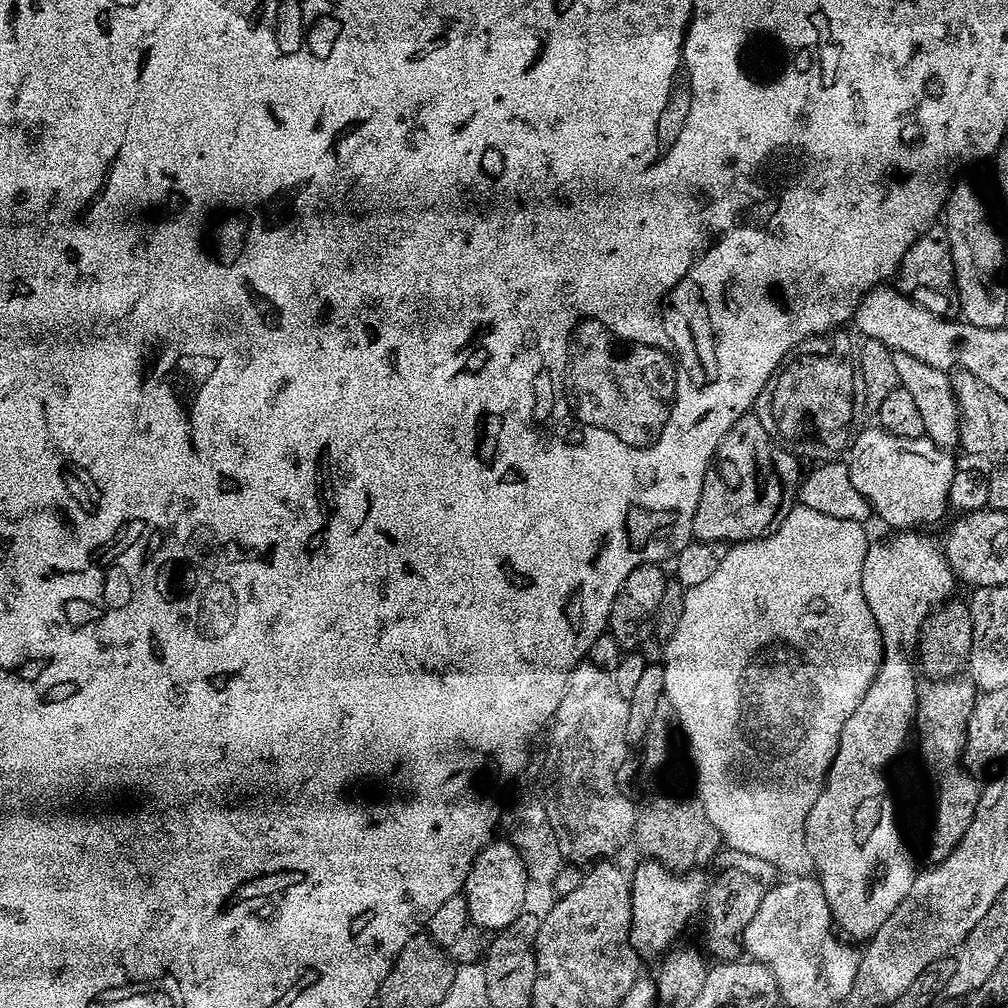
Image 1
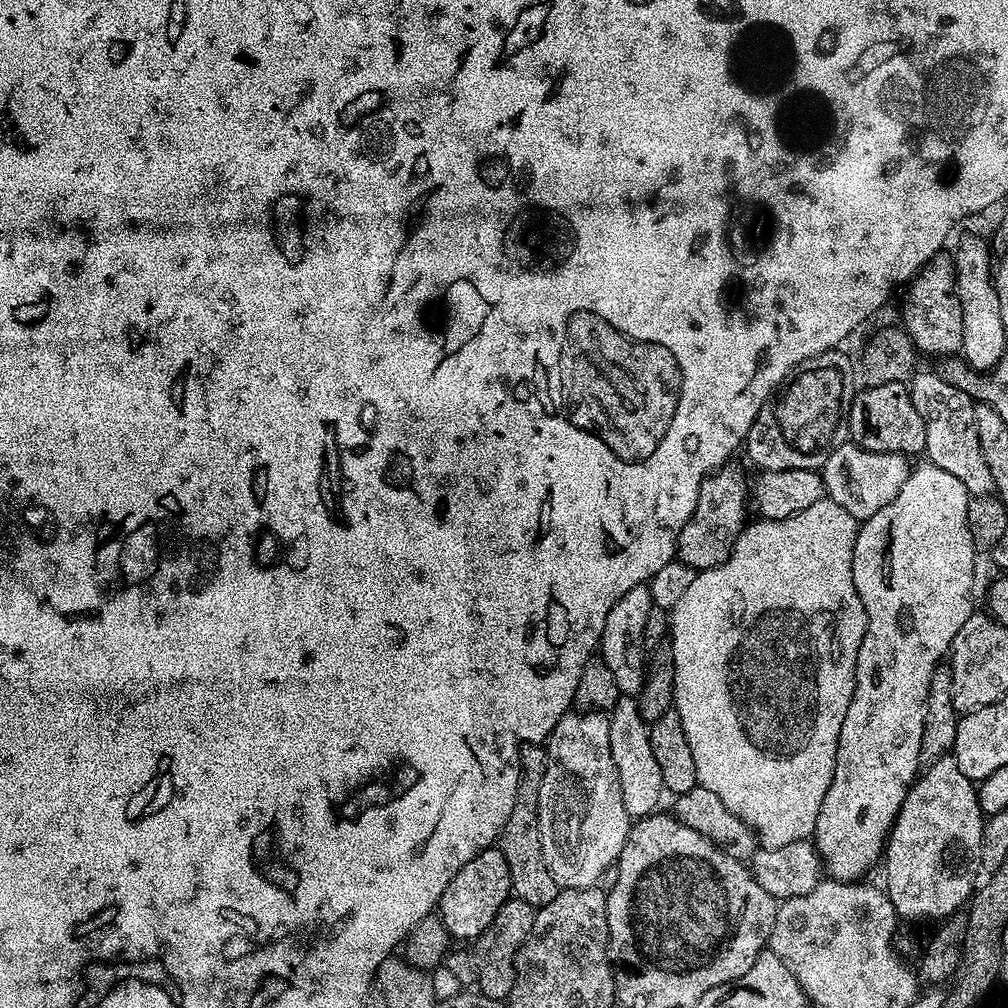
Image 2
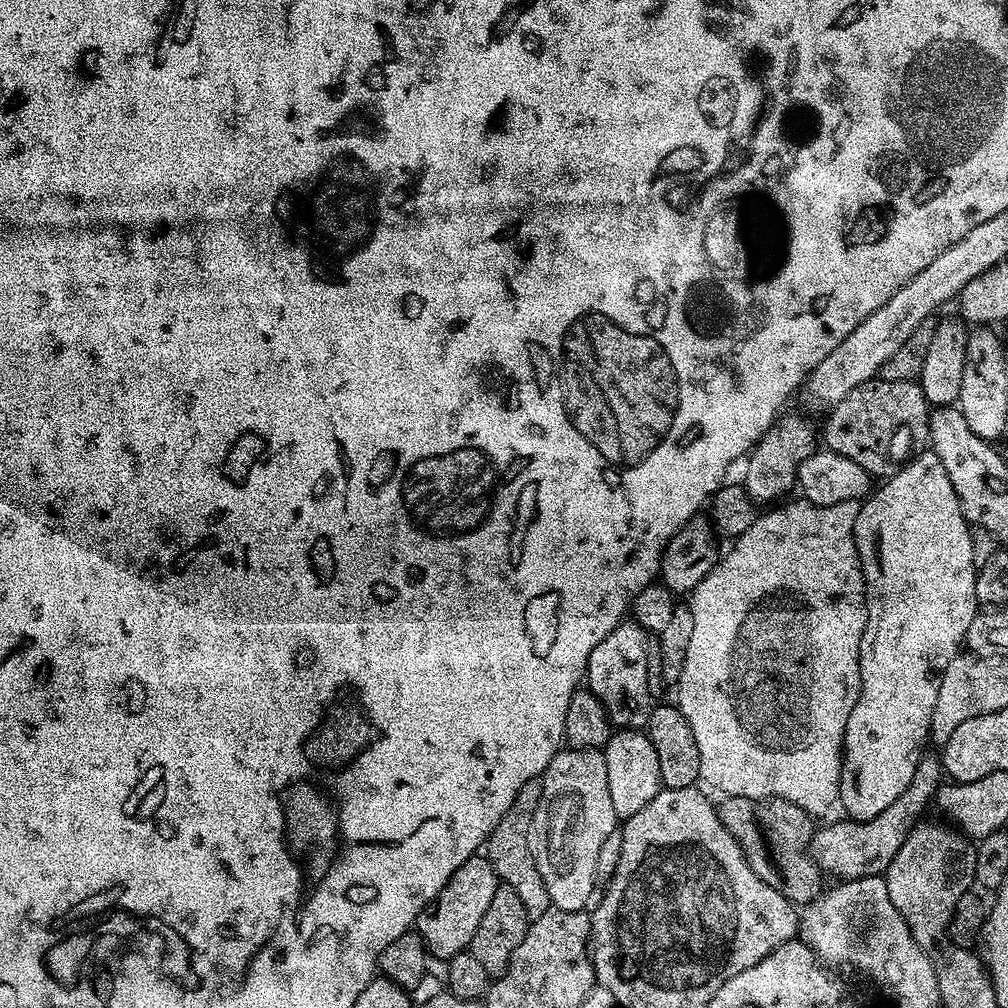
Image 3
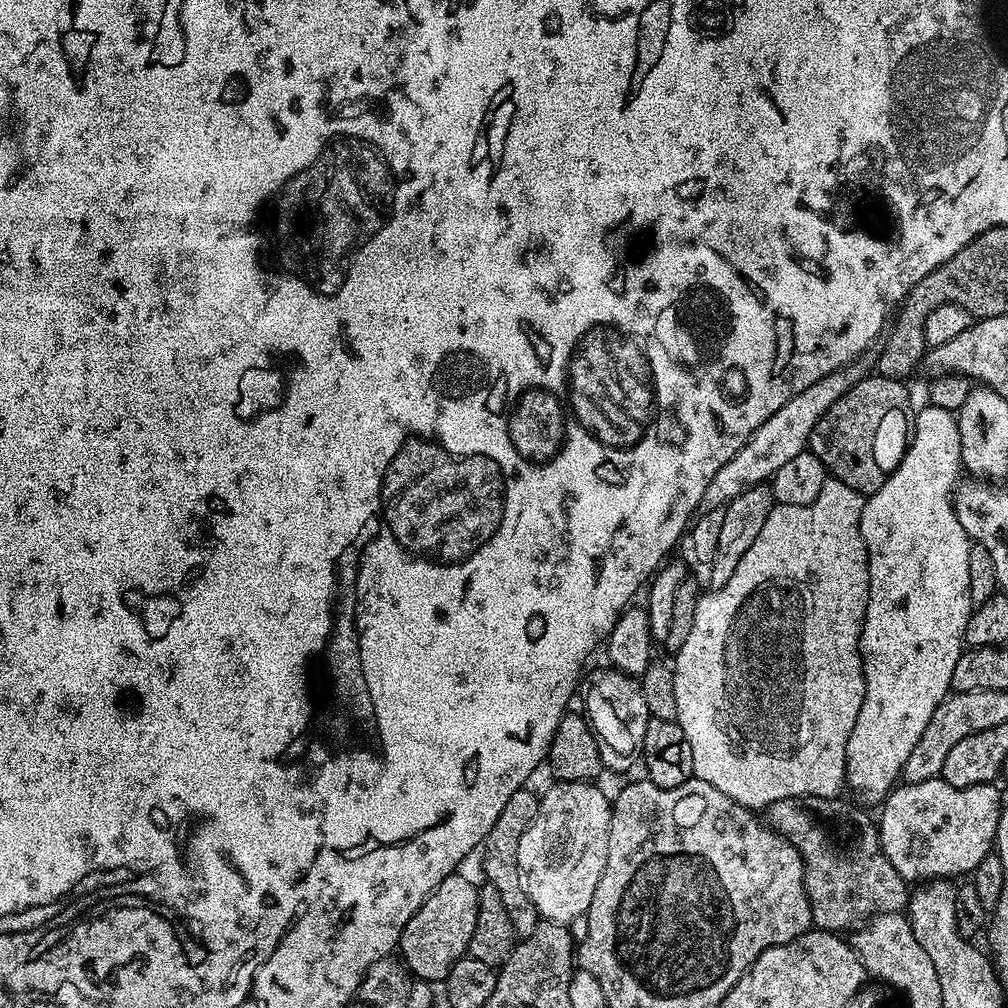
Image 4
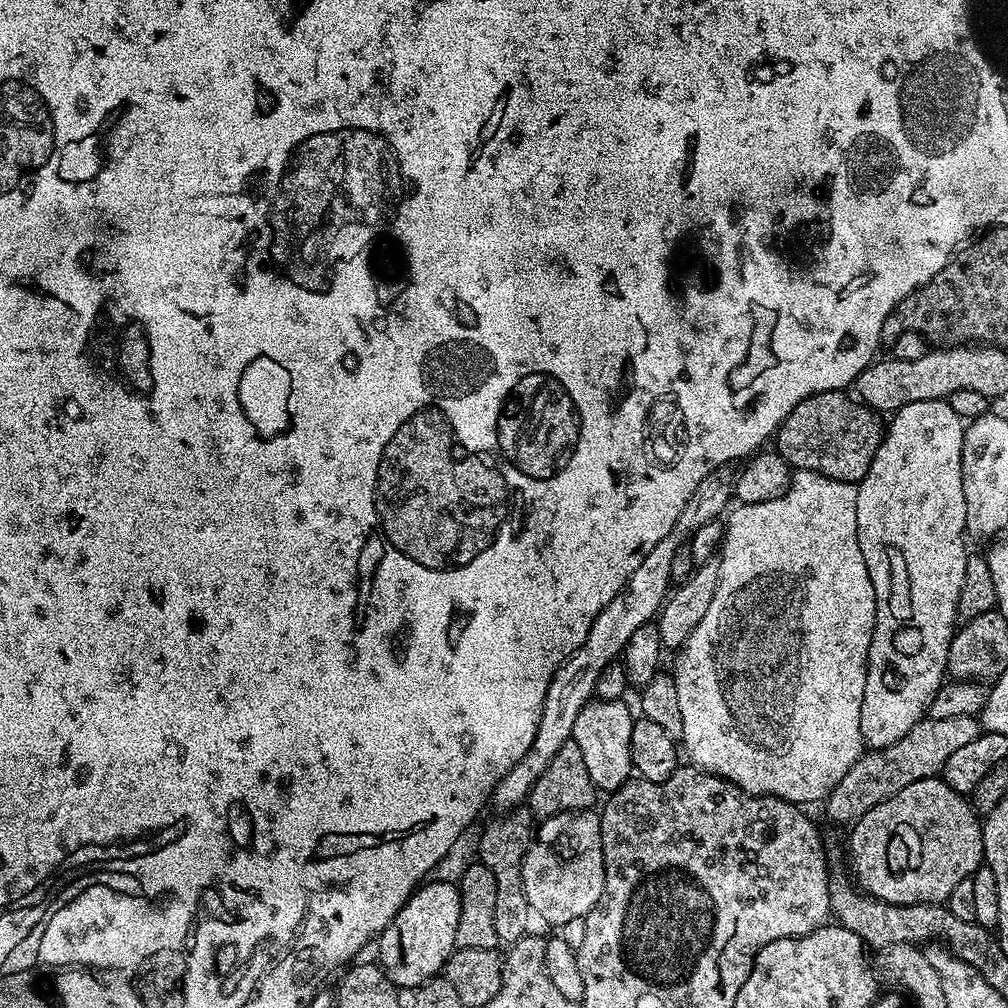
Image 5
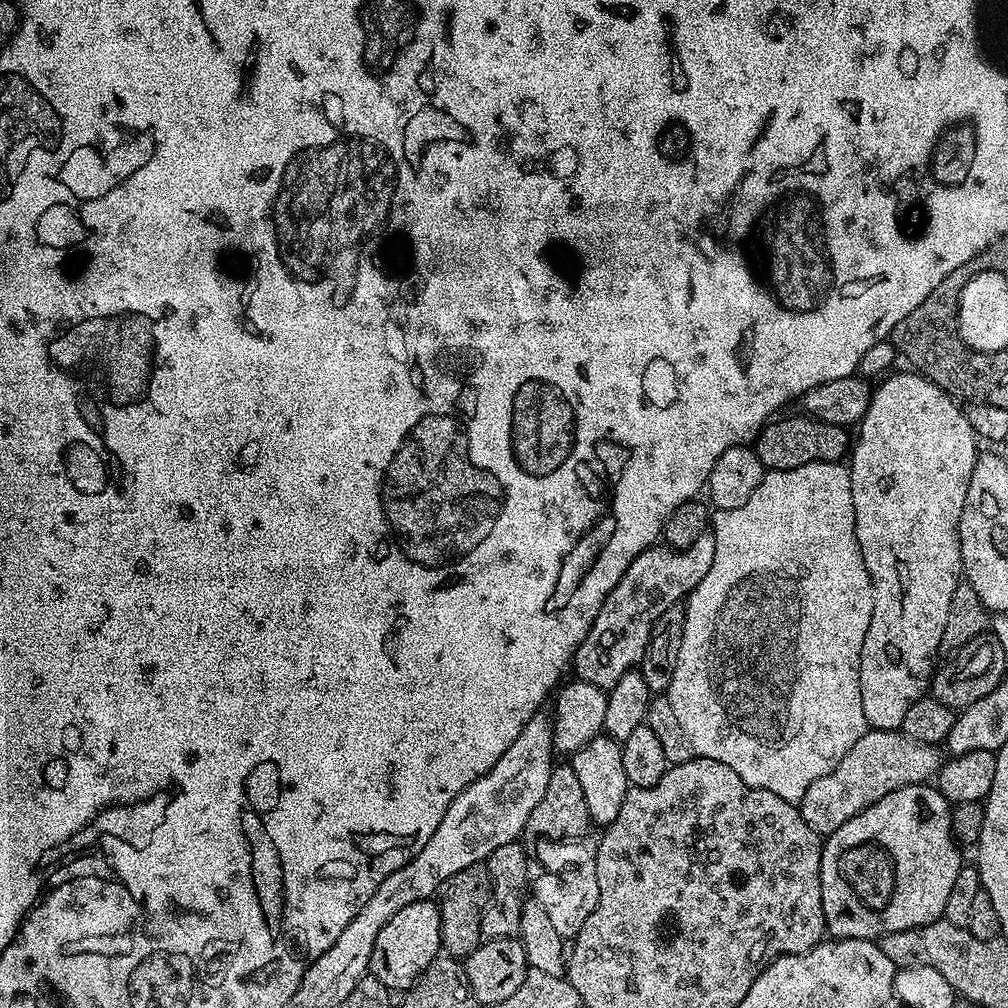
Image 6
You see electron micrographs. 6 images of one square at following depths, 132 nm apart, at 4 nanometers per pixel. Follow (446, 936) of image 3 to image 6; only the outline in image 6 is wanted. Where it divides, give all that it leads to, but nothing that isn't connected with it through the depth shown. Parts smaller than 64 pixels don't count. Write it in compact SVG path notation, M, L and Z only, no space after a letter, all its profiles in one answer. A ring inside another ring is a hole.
M435 899L419 900L410 902L410 906L402 906L402 910L398 910L398 914L394 914L394 918L390 918L390 922L378 930L368 972L393 993L407 992L432 965L433 960L441 955L441 934L440 905Z

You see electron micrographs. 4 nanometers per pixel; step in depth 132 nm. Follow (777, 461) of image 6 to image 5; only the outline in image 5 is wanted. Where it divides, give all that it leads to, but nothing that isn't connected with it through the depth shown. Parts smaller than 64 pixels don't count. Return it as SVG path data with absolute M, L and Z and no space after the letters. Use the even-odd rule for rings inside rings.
M837 390L808 396L780 423L774 437L774 451L793 469L821 472L826 478L847 484L856 484L868 473L870 462L886 435L886 424L881 413L851 395L844 395L848 394Z

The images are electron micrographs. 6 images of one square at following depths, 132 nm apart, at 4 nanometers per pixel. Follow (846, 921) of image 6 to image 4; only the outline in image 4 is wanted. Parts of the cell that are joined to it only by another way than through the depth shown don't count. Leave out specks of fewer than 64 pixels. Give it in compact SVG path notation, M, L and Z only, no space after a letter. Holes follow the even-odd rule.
M933 778L893 788L884 797L878 815L880 845L890 858L890 866L909 882L944 882L947 876L967 877L975 872L978 862L990 855L996 843L1002 807L996 787L991 783L959 788Z

